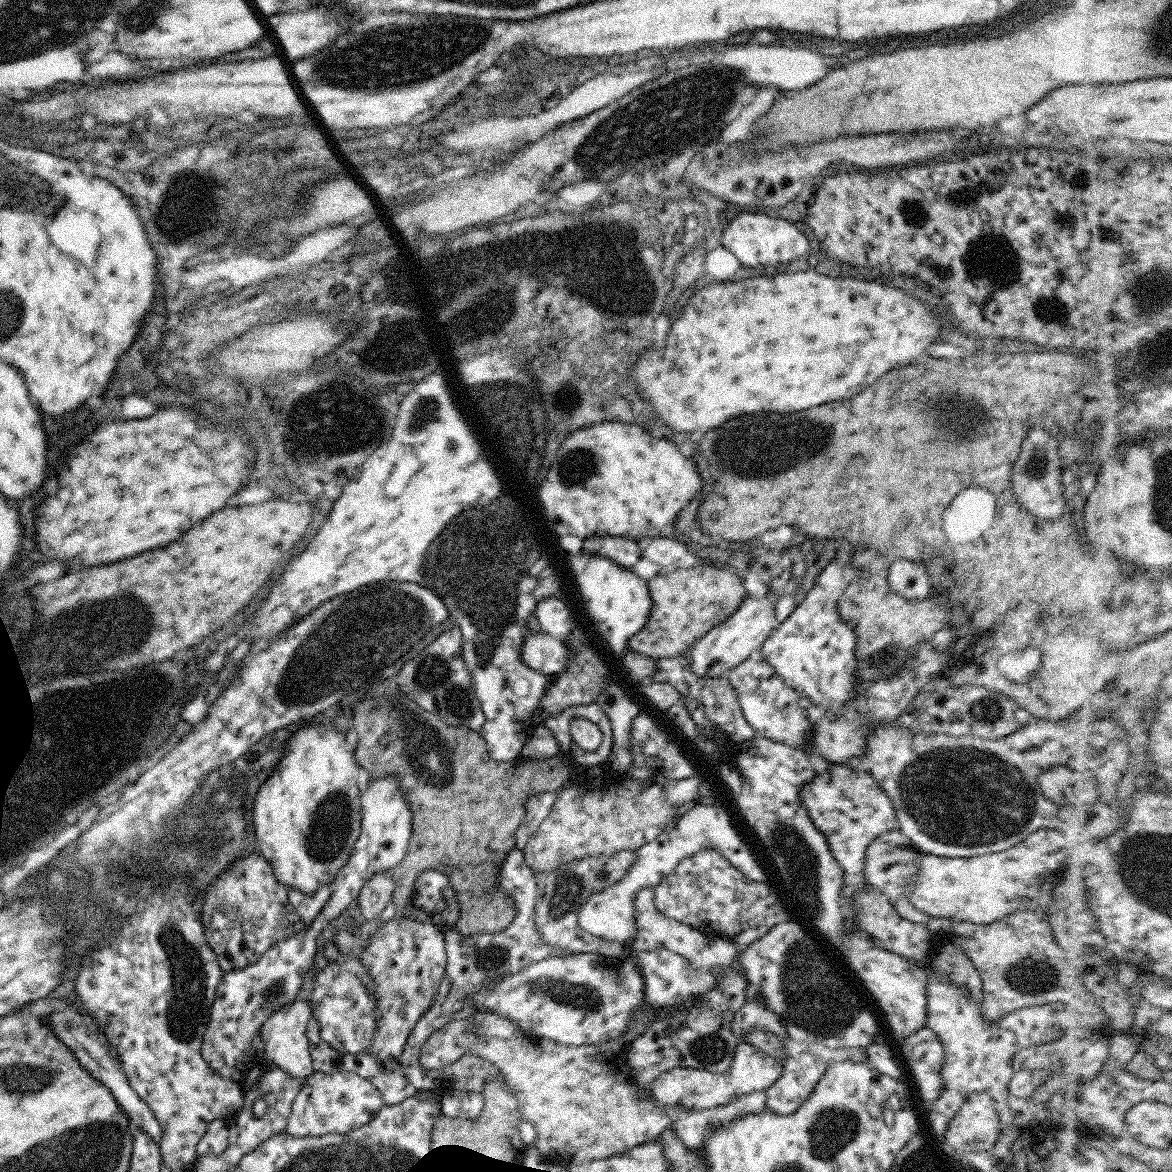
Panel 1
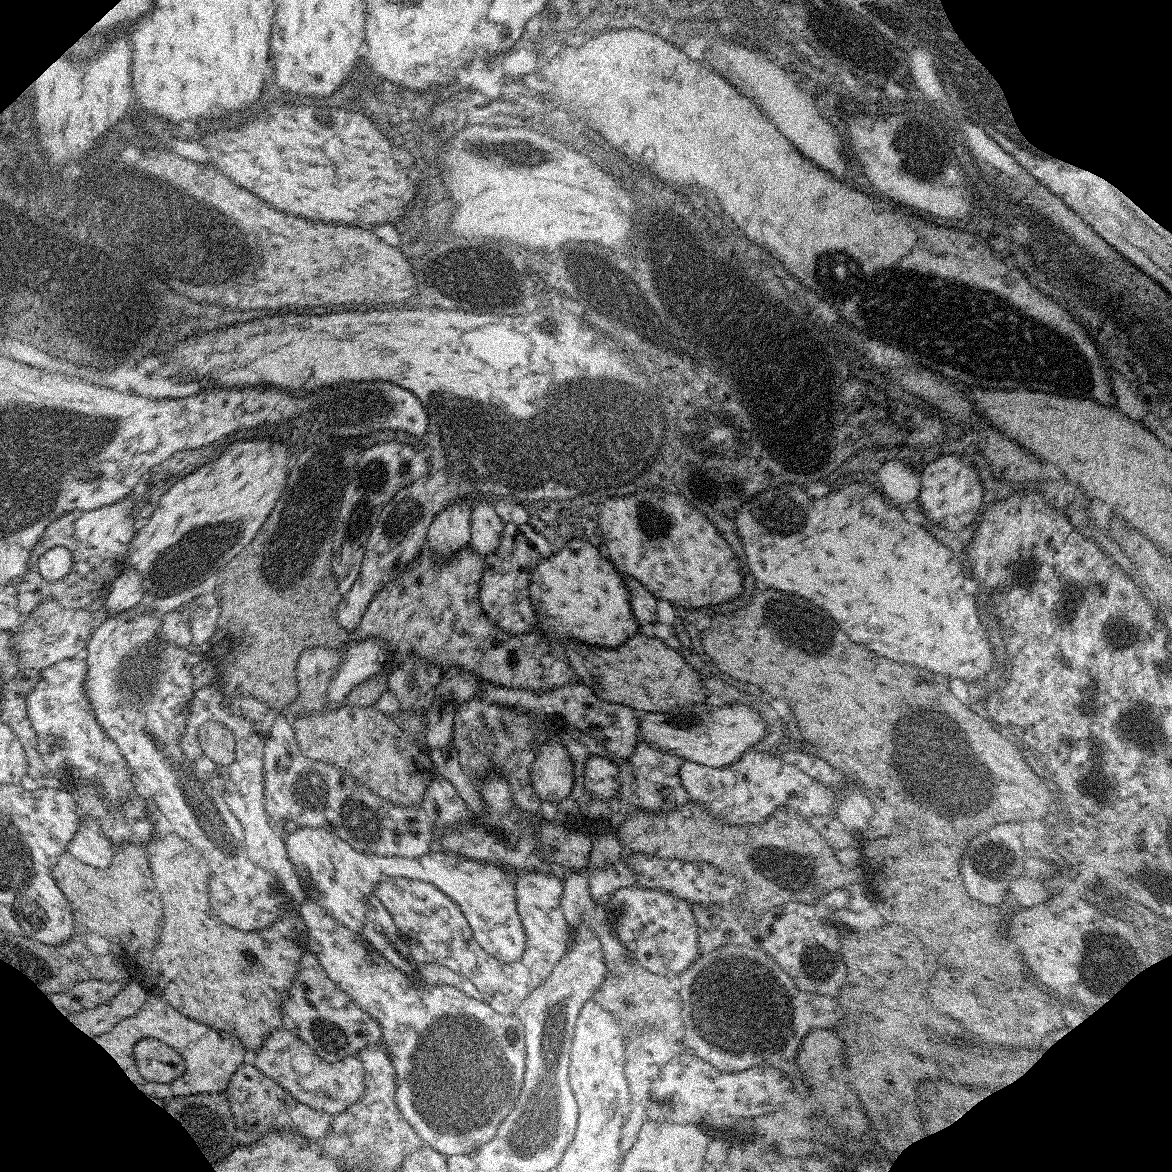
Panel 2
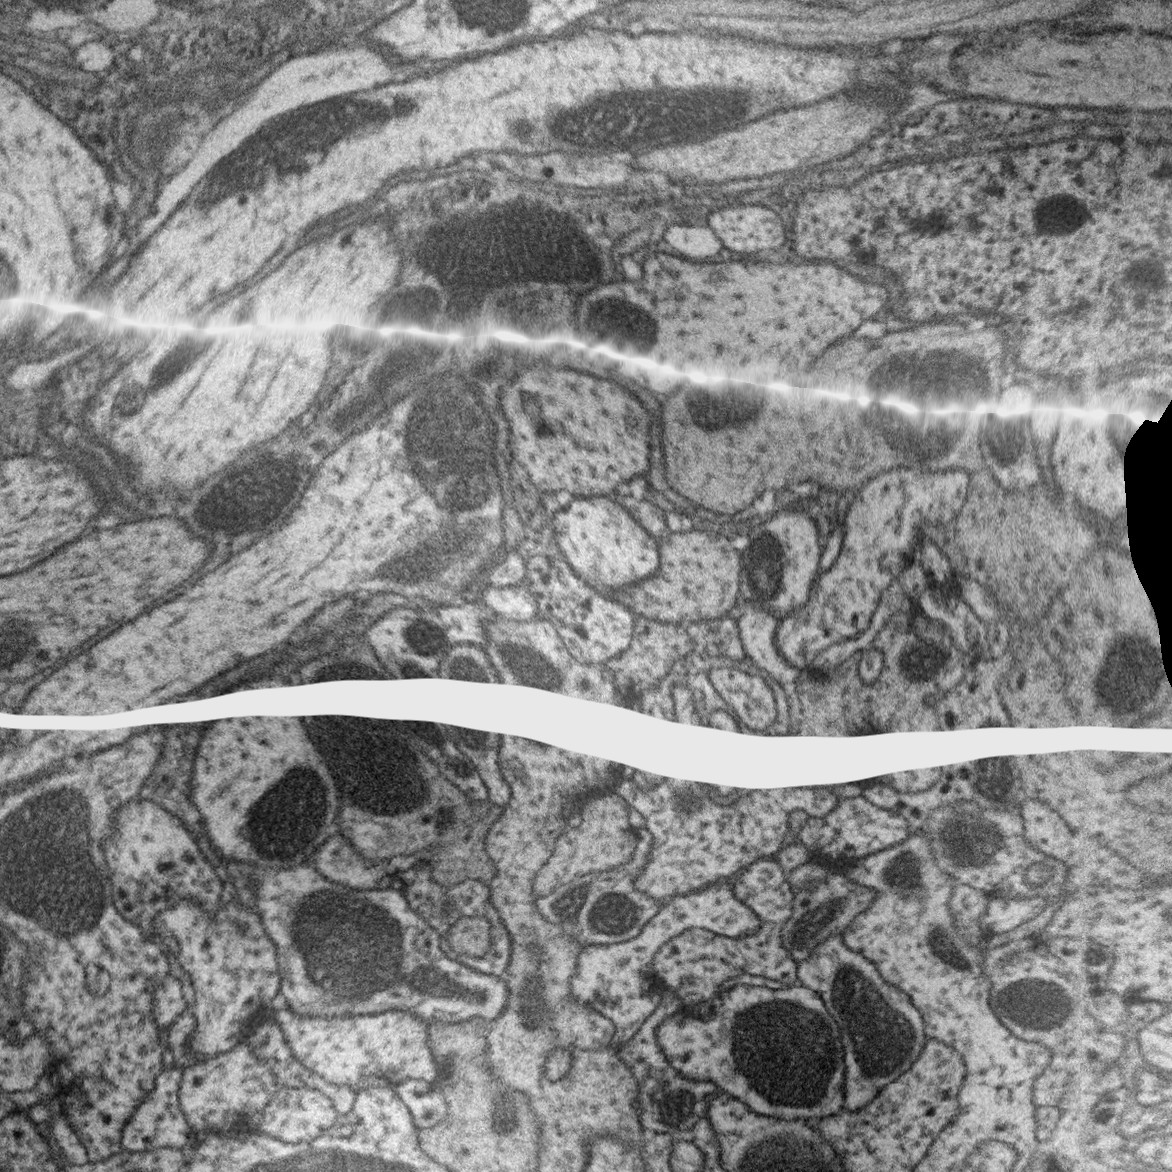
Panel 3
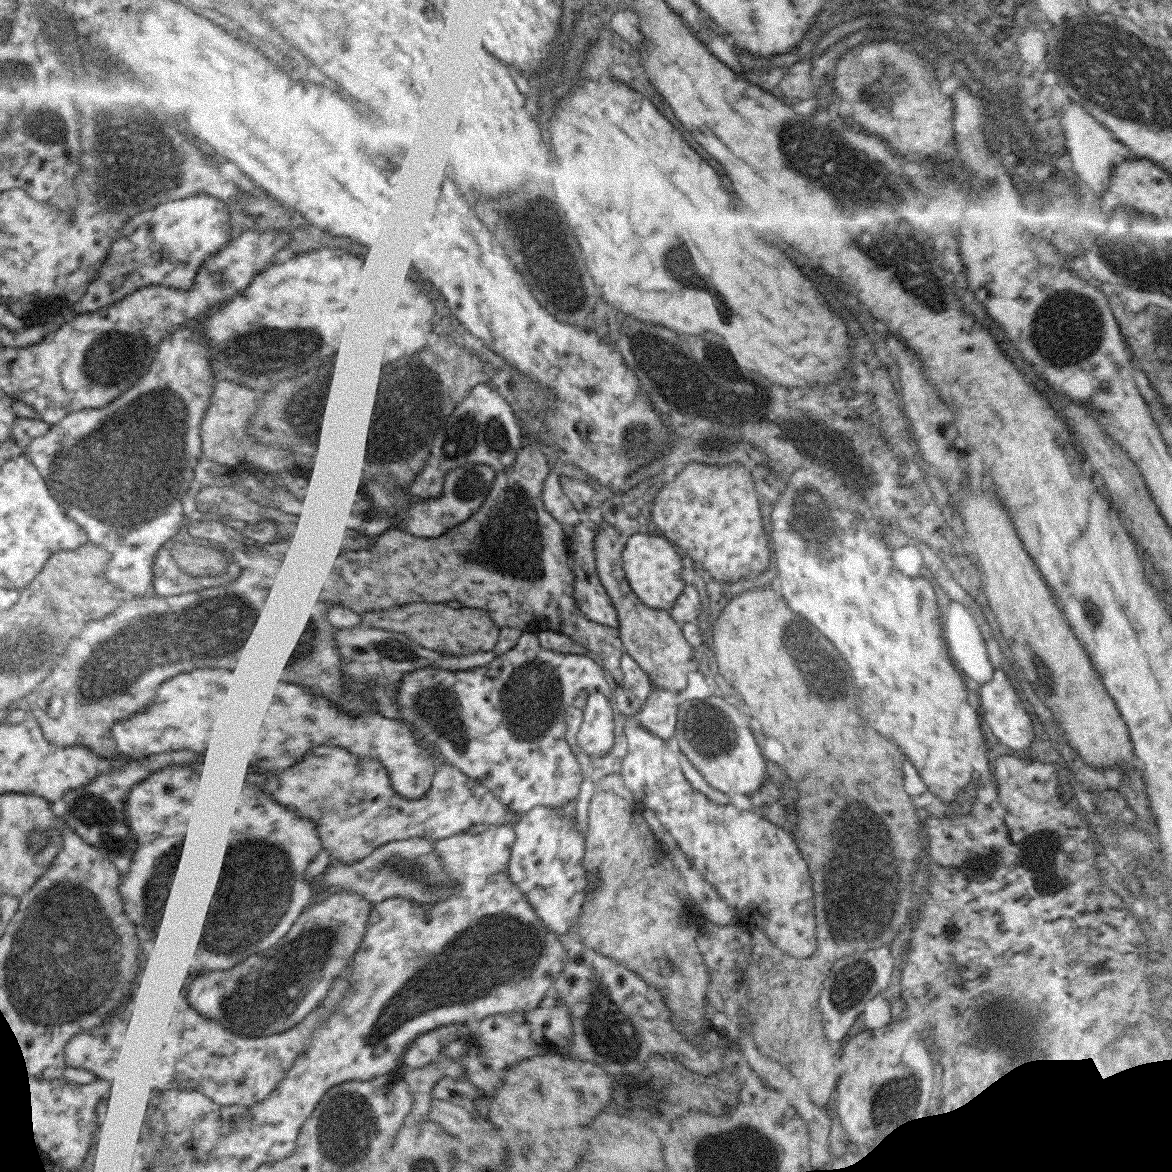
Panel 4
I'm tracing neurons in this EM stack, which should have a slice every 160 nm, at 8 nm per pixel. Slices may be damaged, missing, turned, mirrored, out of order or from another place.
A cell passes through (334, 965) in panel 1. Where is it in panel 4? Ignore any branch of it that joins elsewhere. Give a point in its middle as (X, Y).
(26, 526)

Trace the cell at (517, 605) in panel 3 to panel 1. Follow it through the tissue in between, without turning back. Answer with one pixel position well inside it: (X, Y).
(554, 618)

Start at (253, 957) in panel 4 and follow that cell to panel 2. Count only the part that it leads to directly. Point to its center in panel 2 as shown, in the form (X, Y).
(540, 1123)

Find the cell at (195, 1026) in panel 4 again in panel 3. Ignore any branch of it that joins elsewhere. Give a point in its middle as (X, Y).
(877, 1146)

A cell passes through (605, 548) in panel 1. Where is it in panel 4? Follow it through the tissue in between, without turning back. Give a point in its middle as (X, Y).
(687, 606)

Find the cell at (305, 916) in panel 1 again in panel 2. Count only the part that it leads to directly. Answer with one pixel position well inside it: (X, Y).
(124, 594)

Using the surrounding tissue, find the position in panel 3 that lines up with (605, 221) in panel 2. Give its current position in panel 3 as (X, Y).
(333, 289)

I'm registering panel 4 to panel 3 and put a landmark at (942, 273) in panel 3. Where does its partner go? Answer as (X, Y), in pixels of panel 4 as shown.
(979, 859)

